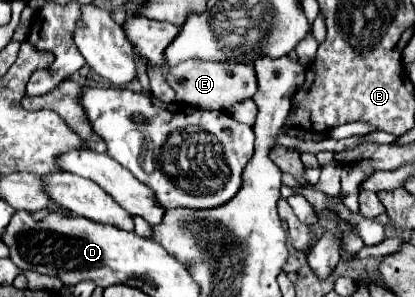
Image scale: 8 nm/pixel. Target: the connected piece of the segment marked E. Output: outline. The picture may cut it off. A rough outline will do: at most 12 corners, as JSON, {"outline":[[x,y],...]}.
{"outline":[[187,60],[167,74],[177,100],[229,110],[257,92],[251,64]]}

